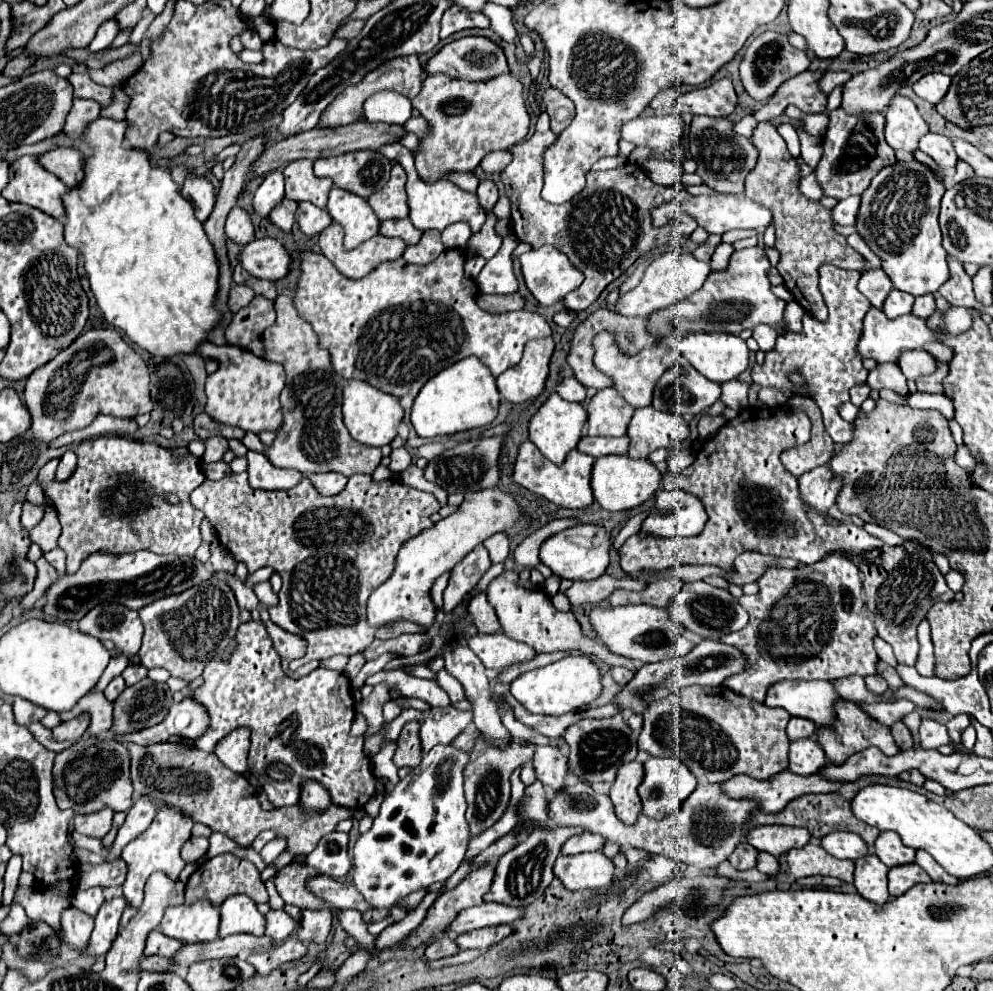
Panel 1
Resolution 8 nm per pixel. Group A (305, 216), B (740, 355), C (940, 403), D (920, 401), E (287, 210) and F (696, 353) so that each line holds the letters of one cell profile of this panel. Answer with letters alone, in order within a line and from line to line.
A
B F
C D
E

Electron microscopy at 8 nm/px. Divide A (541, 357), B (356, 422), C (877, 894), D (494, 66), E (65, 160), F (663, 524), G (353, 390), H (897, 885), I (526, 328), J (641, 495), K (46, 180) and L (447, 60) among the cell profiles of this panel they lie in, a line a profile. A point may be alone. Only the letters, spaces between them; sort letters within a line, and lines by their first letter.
A
B G
C
D L
E
F
H
I
J
K

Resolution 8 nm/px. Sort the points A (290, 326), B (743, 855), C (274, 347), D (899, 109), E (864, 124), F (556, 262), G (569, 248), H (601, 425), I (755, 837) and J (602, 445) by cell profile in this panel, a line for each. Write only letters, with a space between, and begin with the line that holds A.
A C
B
D
E
F
G
H
I
J

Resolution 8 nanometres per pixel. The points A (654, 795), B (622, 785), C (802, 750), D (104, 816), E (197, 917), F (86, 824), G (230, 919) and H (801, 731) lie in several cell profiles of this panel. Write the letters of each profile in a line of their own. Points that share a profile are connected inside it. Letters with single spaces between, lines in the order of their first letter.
A
B
C
D F
E
G
H

